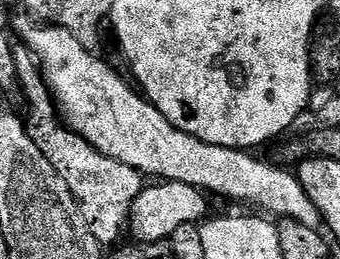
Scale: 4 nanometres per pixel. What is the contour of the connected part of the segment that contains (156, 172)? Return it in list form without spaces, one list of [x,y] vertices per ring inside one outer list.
[[[59,26],[35,29],[39,30],[25,31],[23,38],[36,54],[37,65],[61,111],[62,121],[67,129],[97,148],[97,152],[138,170],[151,180],[180,182],[196,186],[211,196],[220,194],[235,202],[252,202],[268,210],[263,211],[268,215],[290,218],[297,224],[305,224],[305,228],[319,230],[324,225],[319,209],[305,196],[305,188],[301,188],[292,171],[290,174],[277,166],[258,162],[256,155],[246,150],[205,144],[205,140],[181,132],[120,71],[102,62],[98,53],[85,49],[77,36]]]

